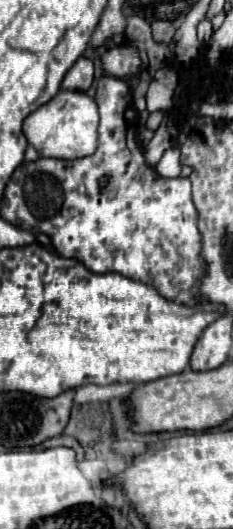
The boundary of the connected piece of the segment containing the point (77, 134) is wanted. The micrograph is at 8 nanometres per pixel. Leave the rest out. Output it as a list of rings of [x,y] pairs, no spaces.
[[[60,90],[50,102],[42,104],[36,112],[32,112],[22,124],[24,136],[42,158],[62,158],[62,160],[76,160],[96,152],[98,144],[96,128],[98,128],[98,108],[94,98],[90,98],[84,92],[70,90]]]

